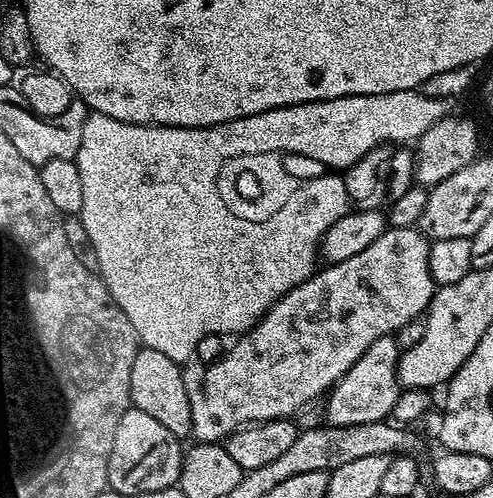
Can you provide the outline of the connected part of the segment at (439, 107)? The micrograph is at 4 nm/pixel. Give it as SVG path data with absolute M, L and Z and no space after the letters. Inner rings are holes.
M417 89L415 91L399 91L398 93L378 93L377 95L347 95L346 97L338 97L337 99L323 99L322 101L303 103L302 105L279 107L278 109L270 109L262 113L254 113L250 117L242 117L234 121L219 123L213 127L153 127L147 123L127 123L126 121L118 121L114 117L106 117L105 115L97 115L95 113L89 114L88 120L82 125L82 145L78 145L78 153L75 157L76 164L78 165L78 173L82 173L82 209L80 210L78 218L82 226L86 229L86 237L90 237L90 245L96 254L98 274L108 287L108 292L111 293L112 300L120 306L122 313L126 313L130 325L134 325L136 337L140 340L141 344L150 349L158 349L158 353L166 353L166 357L170 357L176 363L181 365L187 364L189 360L195 356L192 354L195 353L196 346L198 346L207 335L232 335L231 337L243 335L244 332L253 327L281 297L286 293L290 293L290 289L302 285L302 281L306 281L314 274L318 267L320 238L338 221L338 217L342 217L350 210L344 176L341 173L347 171L350 165L354 165L354 161L358 161L366 152L375 147L415 144L416 140L422 137L422 133L426 133L426 129L430 129L430 125L434 125L439 119L443 119L445 115L449 114L449 111L449 100L439 99L438 97L426 97L423 90Z

